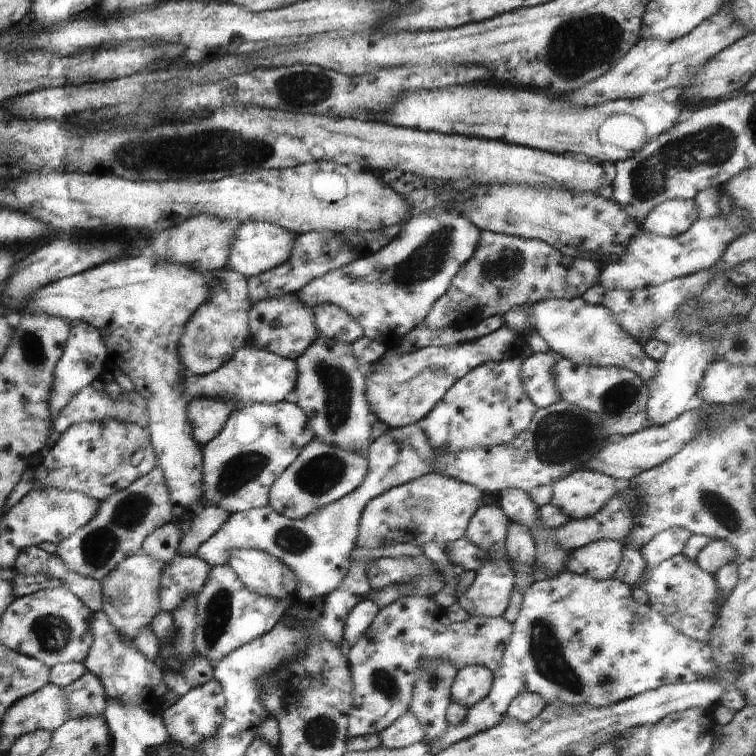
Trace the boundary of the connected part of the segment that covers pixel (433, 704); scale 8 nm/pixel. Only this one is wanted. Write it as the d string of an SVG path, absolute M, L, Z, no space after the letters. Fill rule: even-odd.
M423 657L420 658L415 673L416 684L412 688L412 699L410 700L409 710L416 716L416 719L420 722L420 726L424 728L424 741L426 743L434 742L448 728L449 723L446 720L446 712L451 700L450 690L457 671L448 660Z

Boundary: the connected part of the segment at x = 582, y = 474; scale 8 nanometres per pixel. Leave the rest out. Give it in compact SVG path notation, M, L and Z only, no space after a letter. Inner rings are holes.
M577 469L569 476L558 480L552 485L554 496L550 500L556 508L560 508L569 519L584 519L599 512L610 498L619 495L616 480L602 472L594 470Z

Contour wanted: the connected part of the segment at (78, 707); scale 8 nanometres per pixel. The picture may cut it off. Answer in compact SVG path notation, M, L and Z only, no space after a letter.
M84 672L75 682L63 688L66 696L66 716L68 720L78 720L84 716L103 714L107 709L106 688L98 676Z

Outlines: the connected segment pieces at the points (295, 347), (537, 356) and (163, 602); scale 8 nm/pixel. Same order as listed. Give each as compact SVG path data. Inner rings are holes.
M294 295L272 296L254 302L248 312L249 343L277 356L296 361L316 340L317 330L311 308L300 304Z
M552 351L532 353L524 358L520 366L520 380L524 392L532 400L532 404L540 409L561 401L561 395L556 388L554 364L561 360L560 355Z
M176 554L164 563L160 572L158 590L160 611L172 612L190 596L197 596L210 576L212 566L194 556Z

